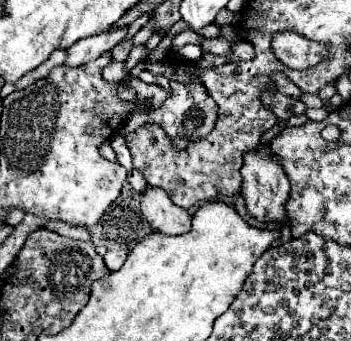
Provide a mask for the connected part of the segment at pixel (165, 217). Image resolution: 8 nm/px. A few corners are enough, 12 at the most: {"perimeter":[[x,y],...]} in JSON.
{"perimeter":[[161,189],[141,197],[141,213],[163,235],[183,235],[191,215]]}

